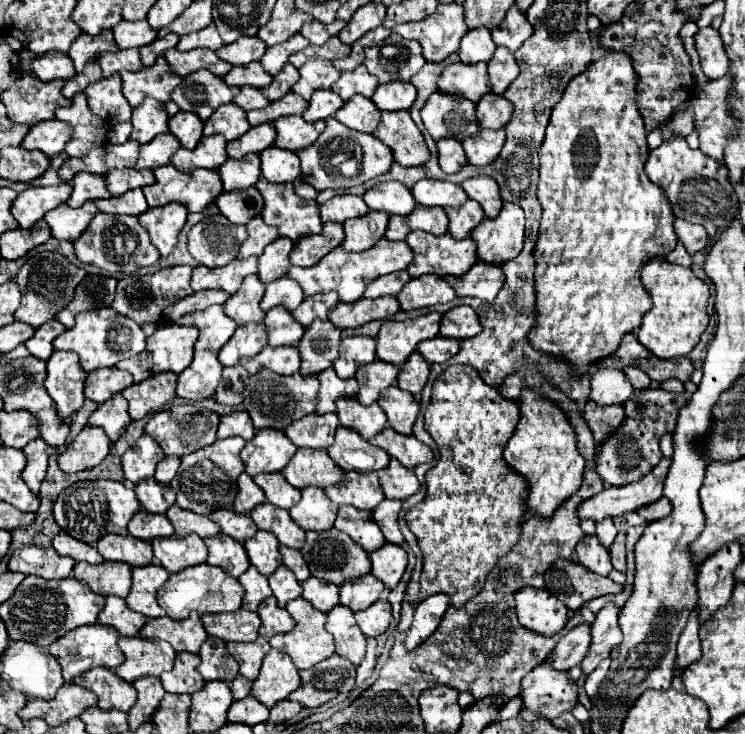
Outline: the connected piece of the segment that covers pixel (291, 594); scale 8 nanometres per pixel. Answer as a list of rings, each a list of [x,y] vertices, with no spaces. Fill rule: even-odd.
[[[281,566],[275,574],[269,576],[269,584],[273,590],[273,596],[277,598],[277,604],[281,608],[285,608],[285,604],[289,600],[295,600],[297,596],[301,596],[301,586],[297,582],[297,578],[293,576],[293,572],[285,566]]]

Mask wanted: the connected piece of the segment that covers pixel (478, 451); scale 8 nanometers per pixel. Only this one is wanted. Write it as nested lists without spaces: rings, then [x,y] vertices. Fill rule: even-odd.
[[[451,364],[435,380],[431,404],[425,410],[425,428],[437,442],[441,458],[427,476],[427,496],[423,502],[413,506],[405,520],[411,532],[419,540],[423,552],[423,574],[419,598],[431,594],[447,594],[451,606],[461,608],[469,602],[485,584],[487,574],[505,556],[521,536],[523,516],[525,516],[525,480],[519,472],[513,472],[503,460],[505,442],[511,438],[519,420],[519,404],[515,400],[503,398],[497,388],[485,384],[473,366]]]

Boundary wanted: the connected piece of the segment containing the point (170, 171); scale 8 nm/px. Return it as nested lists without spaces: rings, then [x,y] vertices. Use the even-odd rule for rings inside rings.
[[[173,164],[157,168],[155,184],[143,188],[149,206],[179,202],[189,212],[203,212],[221,192],[223,184],[217,170],[193,170],[185,174],[173,168]]]

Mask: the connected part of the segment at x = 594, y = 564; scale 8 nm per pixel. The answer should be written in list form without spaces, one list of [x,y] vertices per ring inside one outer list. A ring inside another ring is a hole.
[[[587,534],[585,540],[581,540],[581,544],[577,544],[575,556],[577,556],[577,562],[581,562],[591,572],[597,572],[601,576],[607,576],[613,570],[609,550],[599,542],[599,538],[595,534]]]

